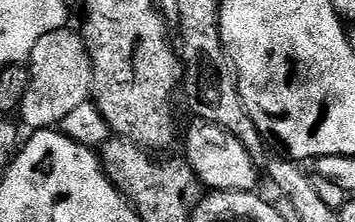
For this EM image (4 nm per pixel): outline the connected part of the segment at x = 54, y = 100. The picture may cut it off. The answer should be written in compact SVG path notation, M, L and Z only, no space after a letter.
M67 27L48 32L33 48L28 65L30 70L28 92L24 95L21 107L18 110L18 116L23 121L21 121L21 124L30 128L30 131L61 126L69 112L73 112L75 108L80 107L81 103L91 100L93 96L94 68L92 67L91 55L87 51L85 38L77 30L72 31L72 29Z

